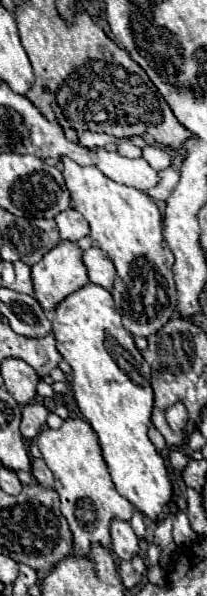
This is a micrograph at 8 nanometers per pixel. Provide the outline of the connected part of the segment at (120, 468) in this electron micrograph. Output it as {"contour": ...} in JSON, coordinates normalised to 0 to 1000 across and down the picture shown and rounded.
{"contour":[[[420,475],[372,485],[266,515],[256,529],[275,589],[353,616],[362,673],[478,733],[565,824],[758,874],[826,837],[826,807],[787,767],[710,733],[739,683],[729,616],[652,582],[633,559],[585,545],[536,492],[488,478]]]}

